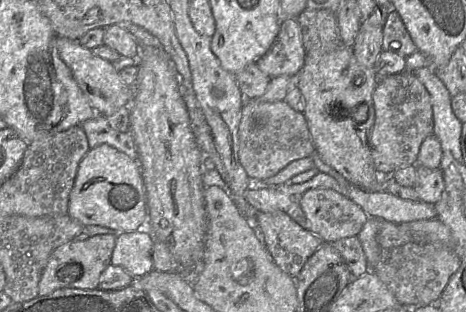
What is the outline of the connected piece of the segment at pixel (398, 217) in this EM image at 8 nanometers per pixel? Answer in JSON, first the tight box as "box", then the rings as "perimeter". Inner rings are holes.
{"box":[248,172,437,223],"perimeter":[[[318,172],[310,180],[301,184],[290,184],[289,182],[283,185],[274,185],[274,184],[266,184],[265,182],[260,182],[257,179],[249,178],[248,188],[249,189],[276,188],[281,192],[288,194],[291,197],[301,197],[302,194],[309,189],[327,188],[327,189],[333,189],[341,193],[342,195],[346,196],[353,202],[355,202],[358,206],[360,206],[363,209],[363,211],[369,217],[380,218],[394,223],[404,223],[414,220],[437,219],[437,212],[433,204],[425,203],[422,201],[402,200],[386,191],[365,190],[360,187],[354,186],[352,184],[340,184],[335,178],[323,172]]]}

